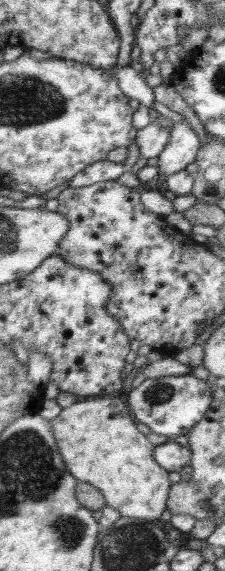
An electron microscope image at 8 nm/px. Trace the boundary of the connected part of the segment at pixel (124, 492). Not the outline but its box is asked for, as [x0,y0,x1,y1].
[50,394,172,521]

